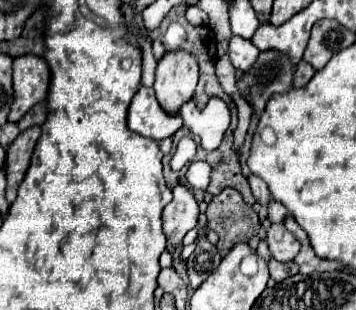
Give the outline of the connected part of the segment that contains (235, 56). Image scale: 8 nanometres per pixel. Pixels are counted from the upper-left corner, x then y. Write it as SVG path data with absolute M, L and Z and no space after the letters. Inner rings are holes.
M232 36L228 56L230 56L230 60L232 60L236 70L246 74L256 64L258 54L260 54L260 50L250 40L244 40L240 36Z

